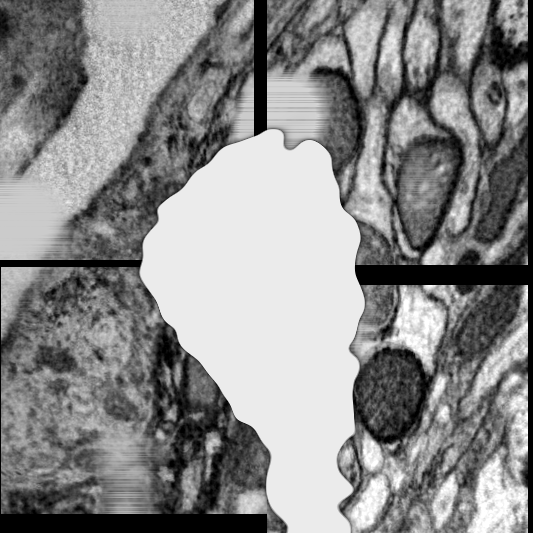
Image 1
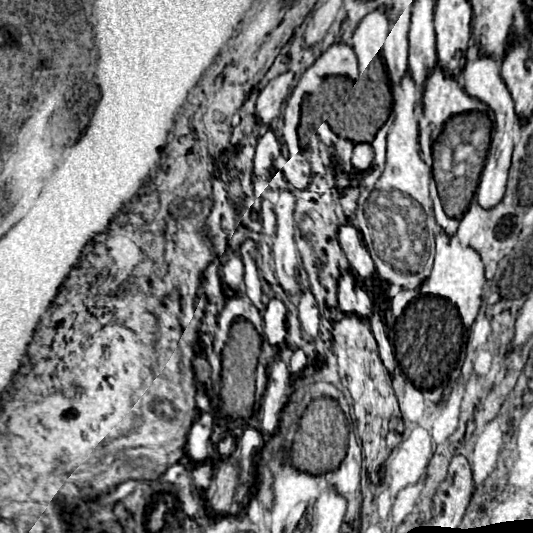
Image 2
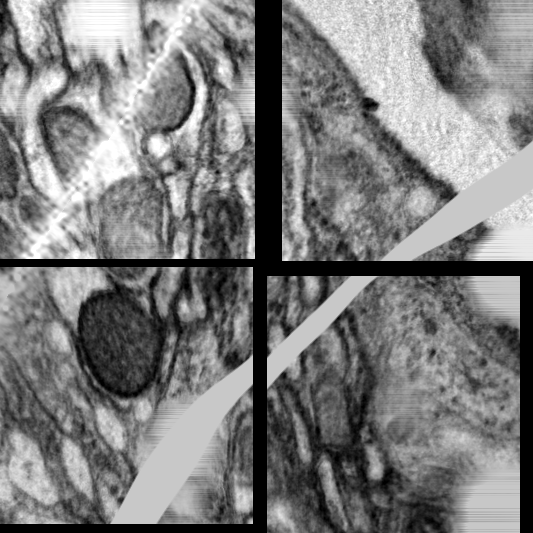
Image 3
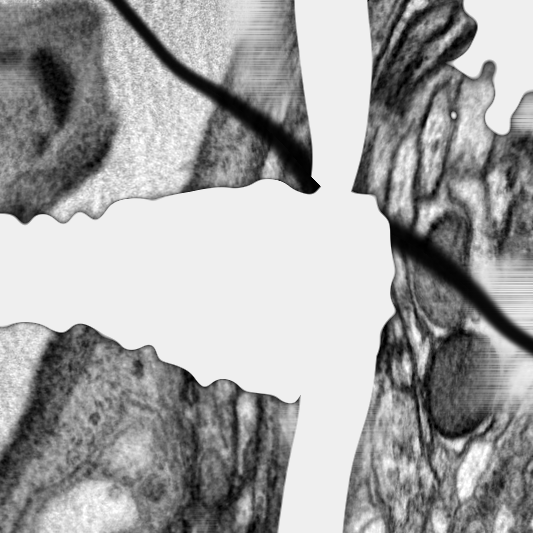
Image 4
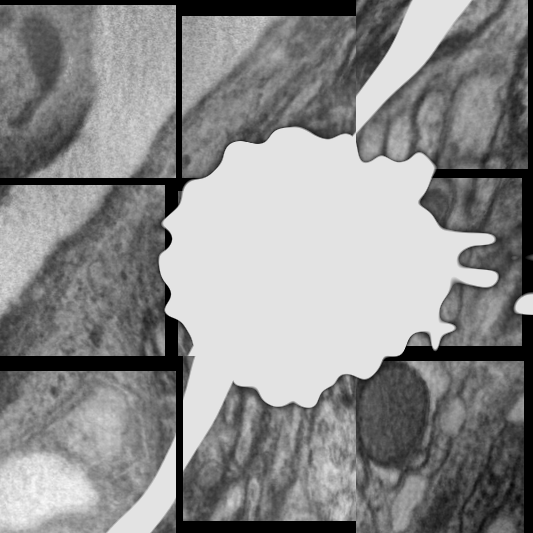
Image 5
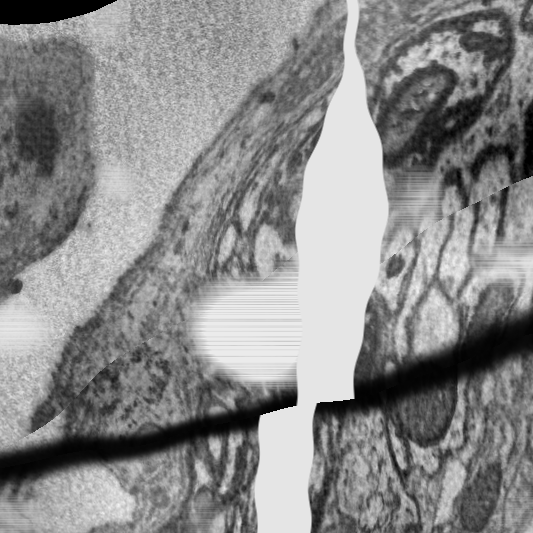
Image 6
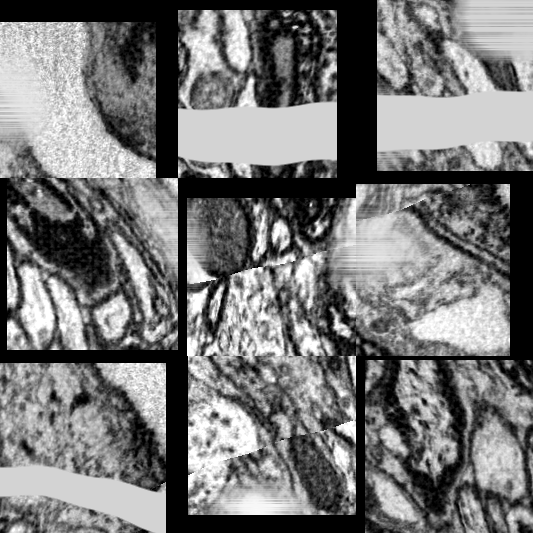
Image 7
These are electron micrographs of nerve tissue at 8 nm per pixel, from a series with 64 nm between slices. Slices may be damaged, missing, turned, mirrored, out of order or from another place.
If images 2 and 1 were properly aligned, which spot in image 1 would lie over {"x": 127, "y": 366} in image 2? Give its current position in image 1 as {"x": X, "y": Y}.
{"x": 117, "y": 340}

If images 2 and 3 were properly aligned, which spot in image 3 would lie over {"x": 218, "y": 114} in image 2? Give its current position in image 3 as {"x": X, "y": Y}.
{"x": 306, "y": 74}

